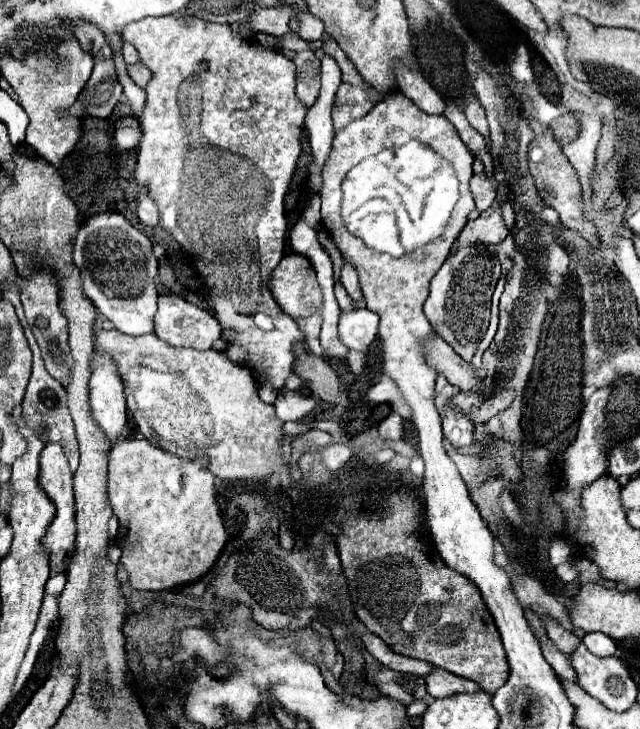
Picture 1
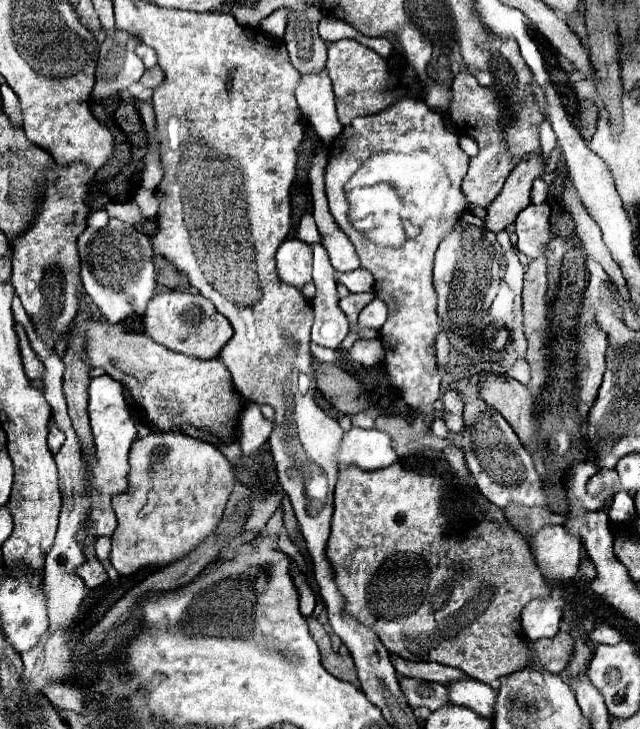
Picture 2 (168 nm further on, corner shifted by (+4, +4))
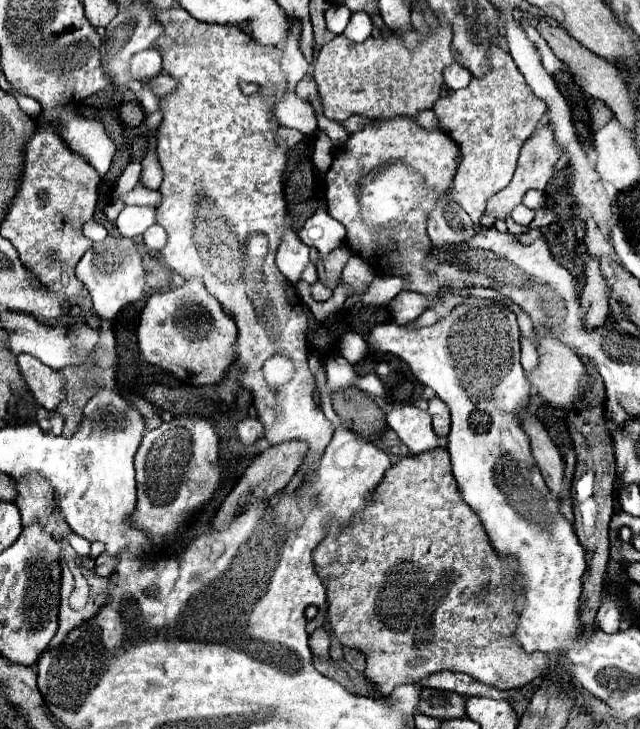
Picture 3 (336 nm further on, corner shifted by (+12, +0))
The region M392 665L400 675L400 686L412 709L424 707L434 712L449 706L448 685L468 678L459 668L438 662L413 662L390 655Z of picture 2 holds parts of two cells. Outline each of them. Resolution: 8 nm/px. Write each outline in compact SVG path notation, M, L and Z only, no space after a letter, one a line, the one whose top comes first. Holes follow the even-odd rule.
M390 655L392 665L401 677L414 678L426 682L437 682L450 685L456 681L468 678L459 668L438 664L438 662L413 662L396 655Z
M400 676L400 686L412 709L424 707L434 712L451 703L448 685Z

